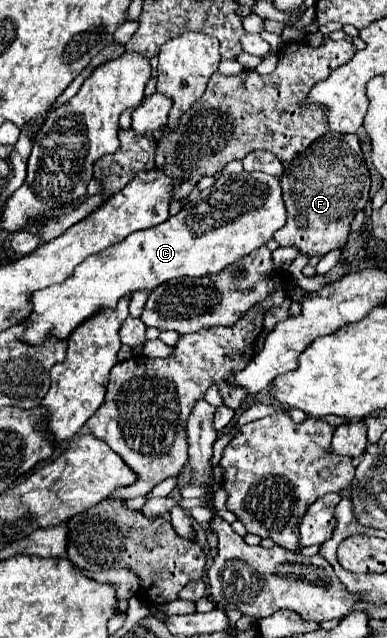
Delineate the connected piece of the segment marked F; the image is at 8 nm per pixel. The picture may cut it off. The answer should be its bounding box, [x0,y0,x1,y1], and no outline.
[273,132,369,258]

